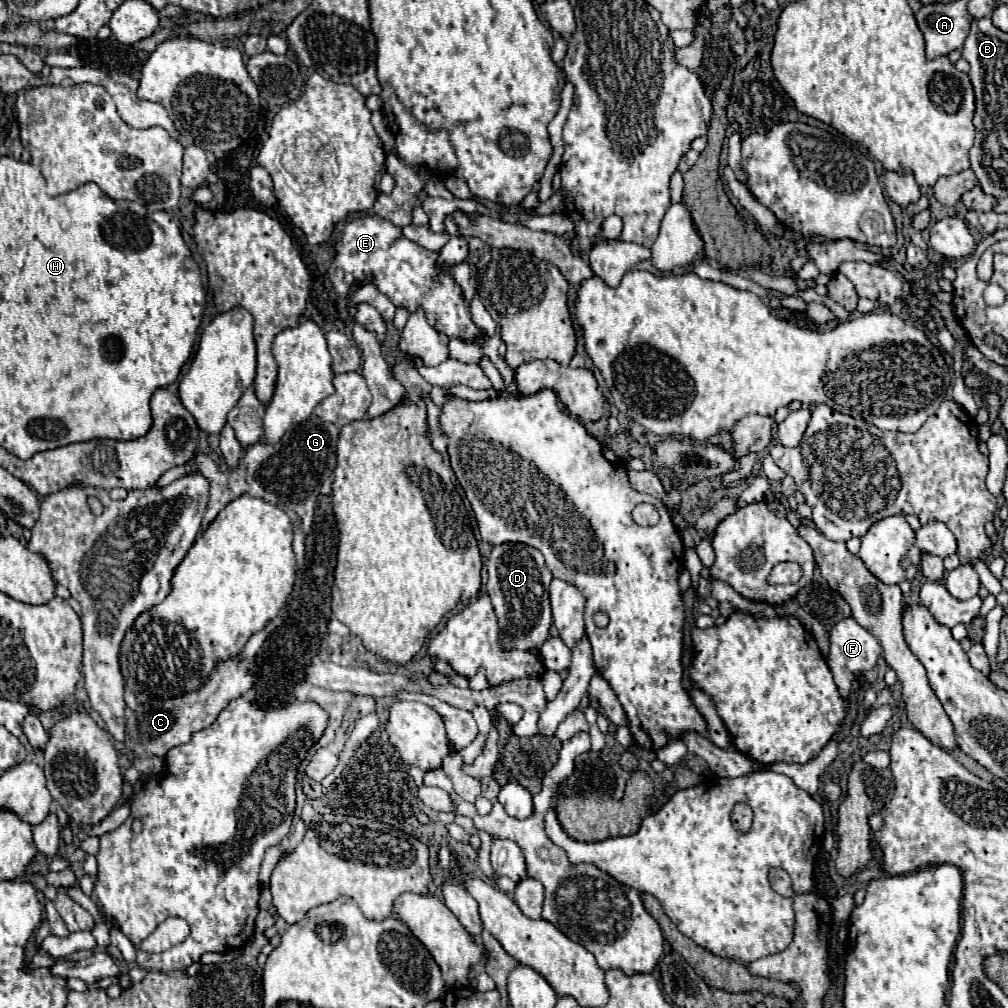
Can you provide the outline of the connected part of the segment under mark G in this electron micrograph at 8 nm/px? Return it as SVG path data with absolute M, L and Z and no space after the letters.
M312 414L308 420L296 424L292 430L288 430L276 444L258 442L252 448L248 448L248 454L240 460L238 468L220 472L218 466L210 460L206 454L196 454L190 462L176 466L165 472L156 483L158 488L164 488L179 477L191 472L199 472L210 482L209 501L204 514L202 530L210 526L210 522L216 518L216 514L234 498L240 494L250 494L256 498L262 498L270 504L284 504L286 508L294 510L302 522L304 532L312 526L312 514L316 508L316 498L320 494L322 478L328 470L328 476L334 470L334 458L336 458L336 444L338 444L338 432L340 428L332 422L320 420L316 414Z

